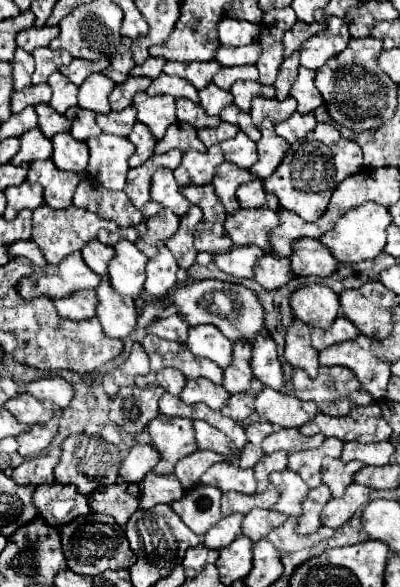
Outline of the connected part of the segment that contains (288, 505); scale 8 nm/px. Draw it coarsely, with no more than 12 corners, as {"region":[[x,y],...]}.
{"region":[[285,469],[271,483],[281,495],[273,511],[289,517],[303,513],[309,487]]}

